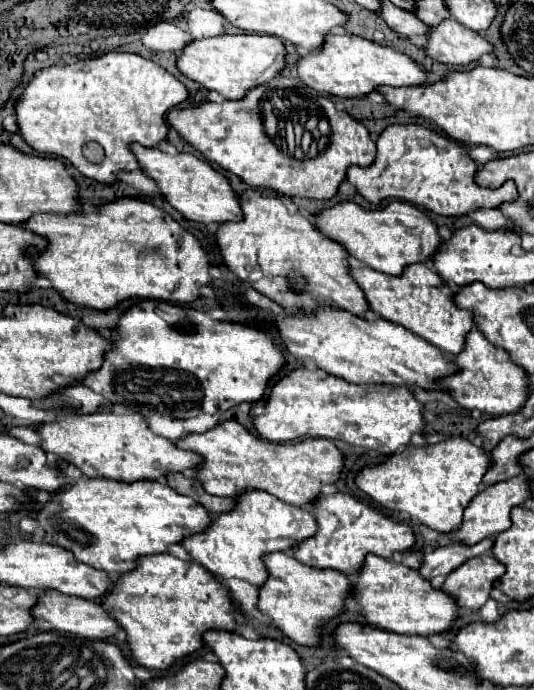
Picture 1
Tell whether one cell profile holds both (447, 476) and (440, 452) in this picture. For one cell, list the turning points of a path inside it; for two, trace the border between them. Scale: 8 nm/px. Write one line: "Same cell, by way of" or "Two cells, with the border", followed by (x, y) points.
Same cell, by way of (438, 470)

